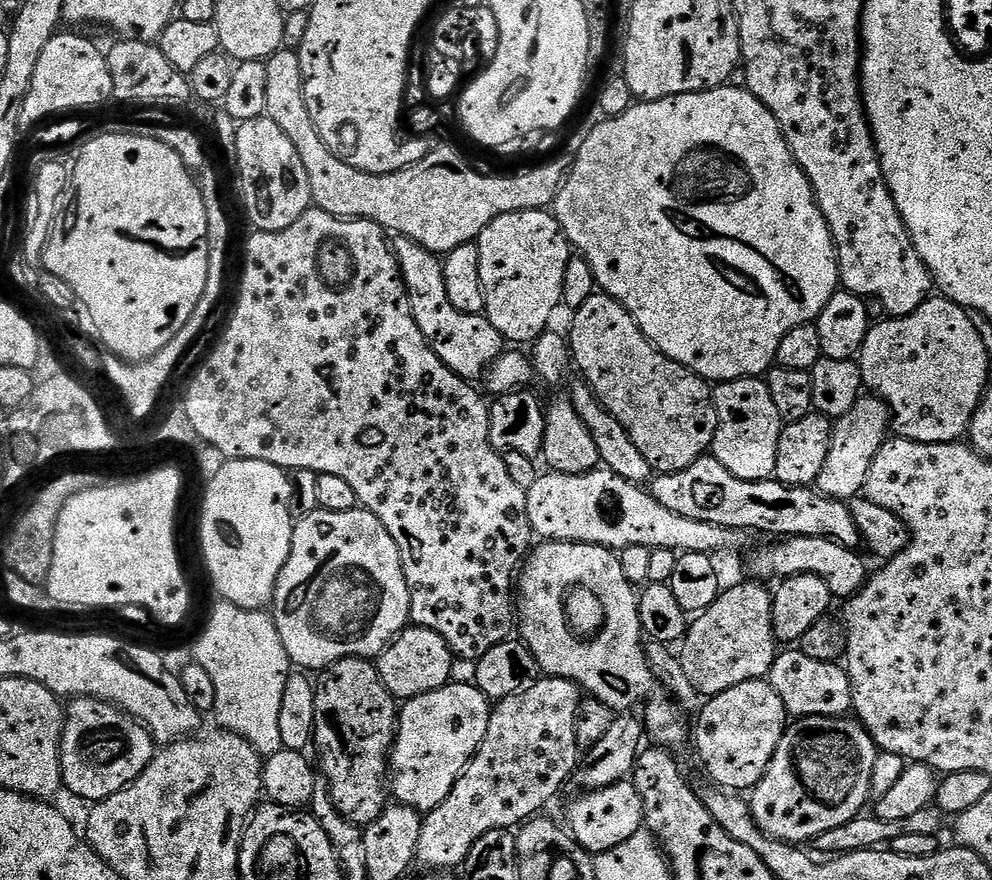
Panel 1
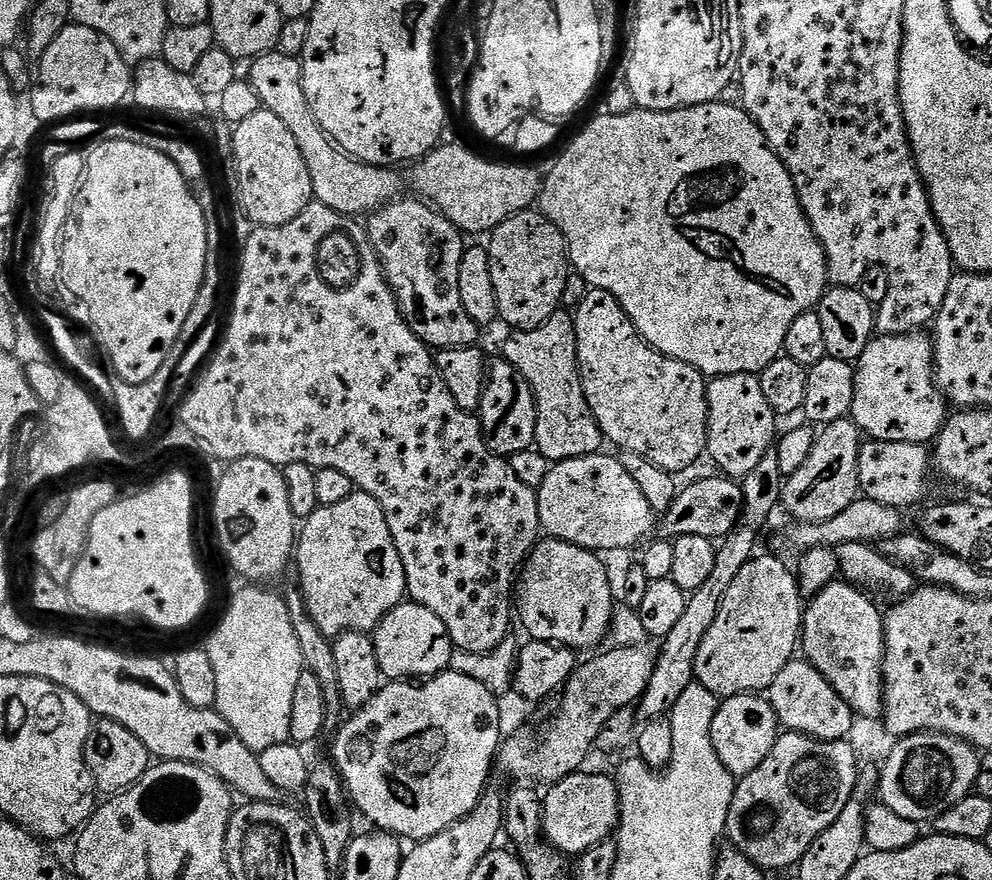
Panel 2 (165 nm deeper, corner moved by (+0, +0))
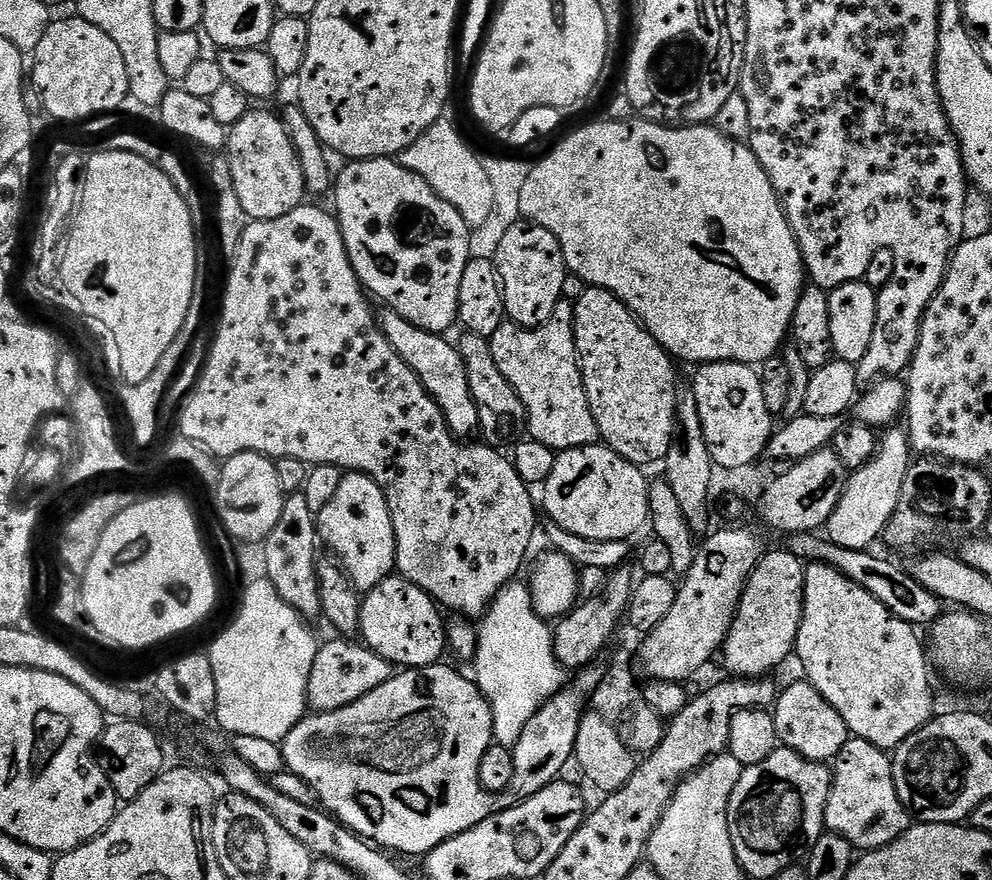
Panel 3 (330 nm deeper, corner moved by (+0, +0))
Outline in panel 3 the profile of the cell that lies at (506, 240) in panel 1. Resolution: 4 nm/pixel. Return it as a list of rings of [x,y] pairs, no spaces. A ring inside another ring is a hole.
[[[516,223],[506,231],[495,262],[500,285],[504,288],[507,319],[521,328],[537,328],[545,324],[560,304],[566,275],[564,255],[562,246],[558,246],[558,238],[537,224]]]

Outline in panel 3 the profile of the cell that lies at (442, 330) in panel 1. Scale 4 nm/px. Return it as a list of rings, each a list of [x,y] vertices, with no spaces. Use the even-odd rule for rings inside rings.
[[[383,156],[353,160],[343,166],[334,180],[334,215],[340,222],[356,277],[377,301],[381,300],[381,305],[402,314],[406,322],[427,332],[447,333],[447,328],[457,323],[458,286],[462,286],[462,274],[472,259],[469,224],[423,178],[406,170],[399,159]]]

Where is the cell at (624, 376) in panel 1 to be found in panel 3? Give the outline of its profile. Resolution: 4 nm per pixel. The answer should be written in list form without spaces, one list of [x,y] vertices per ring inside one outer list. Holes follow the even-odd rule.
[[[585,287],[582,298],[574,301],[574,323],[576,325],[576,355],[580,358],[580,373],[584,379],[584,389],[586,390],[586,398],[590,402],[590,414],[594,414],[594,422],[600,431],[600,440],[612,451],[617,452],[623,460],[629,460],[634,465],[645,466],[644,464],[652,464],[663,461],[667,456],[672,438],[676,434],[676,394],[678,391],[678,383],[676,384],[676,368],[673,357],[669,356],[654,337],[644,329],[643,324],[637,320],[636,316],[617,298],[613,292],[607,292],[601,288]]]

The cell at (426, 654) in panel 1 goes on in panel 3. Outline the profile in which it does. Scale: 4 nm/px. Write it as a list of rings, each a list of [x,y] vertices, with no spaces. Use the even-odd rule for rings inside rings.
[[[399,574],[388,576],[363,597],[360,606],[360,631],[363,643],[374,654],[386,658],[400,670],[429,668],[445,659],[446,620],[440,617],[441,605],[426,590],[414,586]]]

